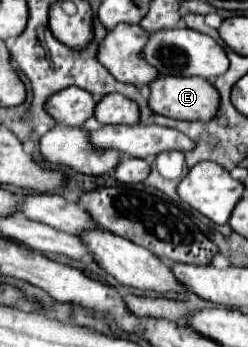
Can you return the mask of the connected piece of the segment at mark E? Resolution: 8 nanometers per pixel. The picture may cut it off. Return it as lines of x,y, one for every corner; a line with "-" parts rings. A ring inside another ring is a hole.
158,77
154,83
150,83
150,97
148,105
154,113
170,117
170,119
182,119
182,121
212,121
214,115
220,109
220,93
214,89
214,85
208,79
202,77

